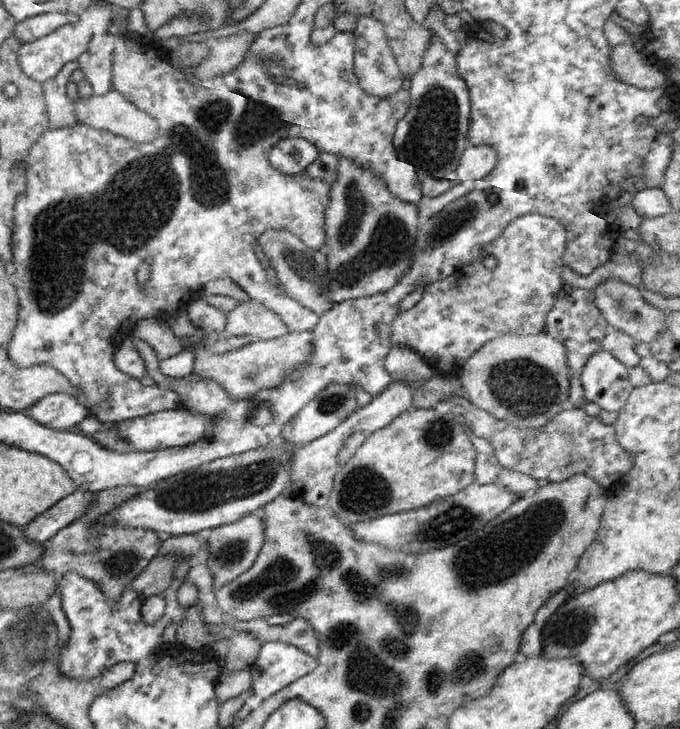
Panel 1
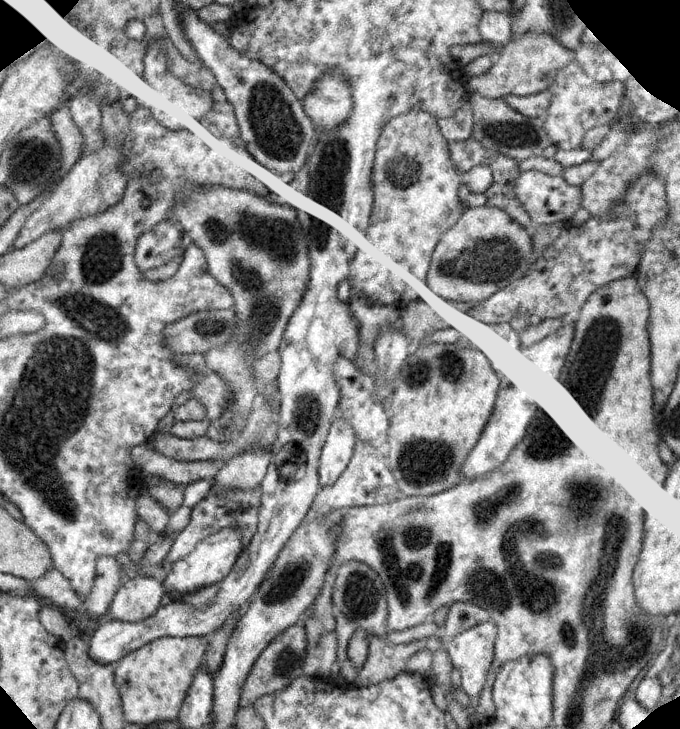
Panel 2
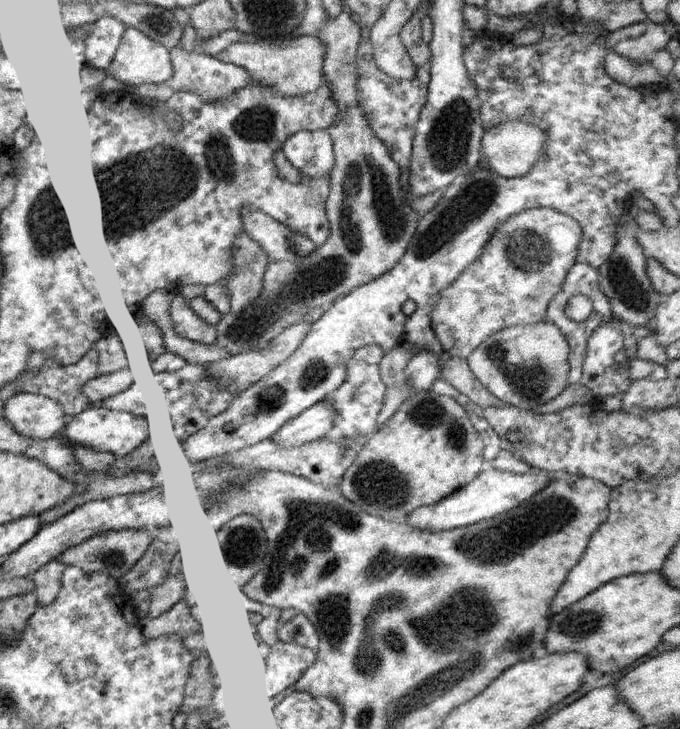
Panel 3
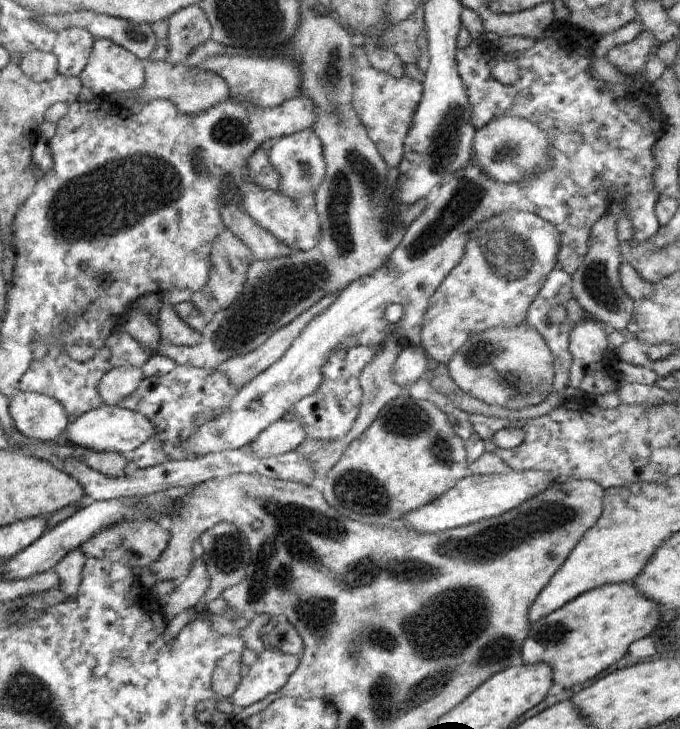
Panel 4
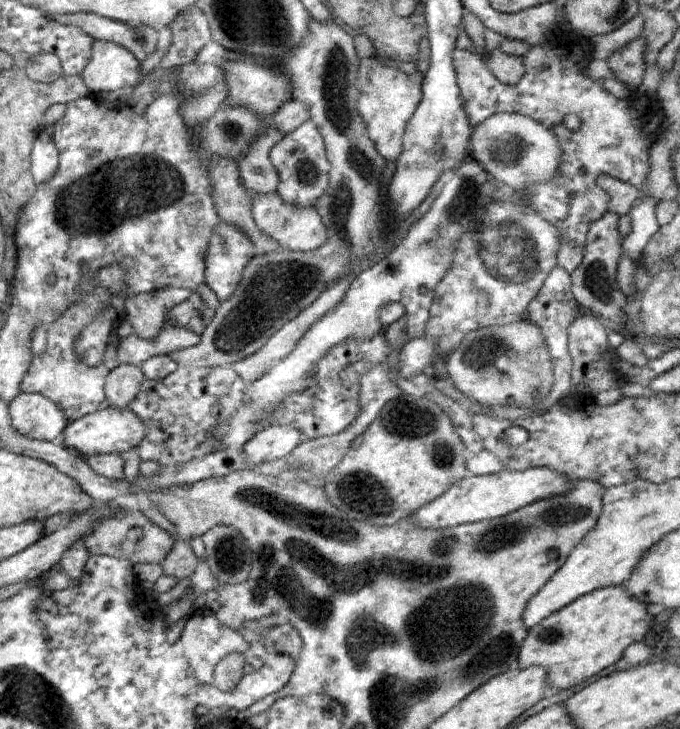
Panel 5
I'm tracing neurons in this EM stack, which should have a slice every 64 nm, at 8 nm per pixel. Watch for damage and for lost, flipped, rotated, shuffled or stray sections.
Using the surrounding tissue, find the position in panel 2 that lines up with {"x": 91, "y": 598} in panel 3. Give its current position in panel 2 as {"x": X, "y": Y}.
{"x": 299, "y": 701}

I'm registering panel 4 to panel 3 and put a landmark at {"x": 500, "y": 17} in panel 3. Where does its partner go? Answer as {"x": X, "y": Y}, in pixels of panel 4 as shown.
{"x": 496, "y": 18}

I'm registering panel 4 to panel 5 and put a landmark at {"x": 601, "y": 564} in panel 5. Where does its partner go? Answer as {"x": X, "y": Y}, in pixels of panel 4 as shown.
{"x": 601, "y": 564}

